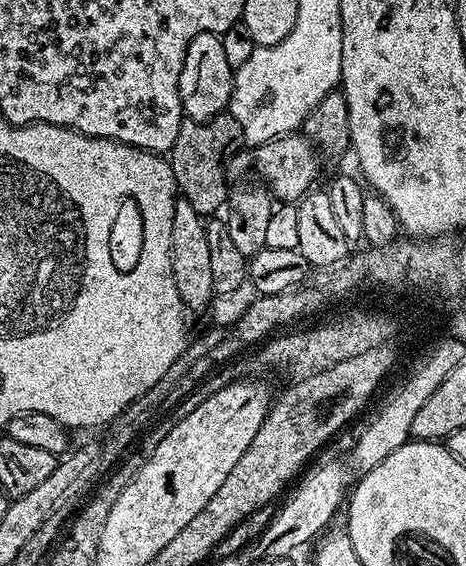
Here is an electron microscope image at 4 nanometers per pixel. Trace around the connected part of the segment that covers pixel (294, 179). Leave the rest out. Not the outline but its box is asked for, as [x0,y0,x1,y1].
[228,133,320,204]

